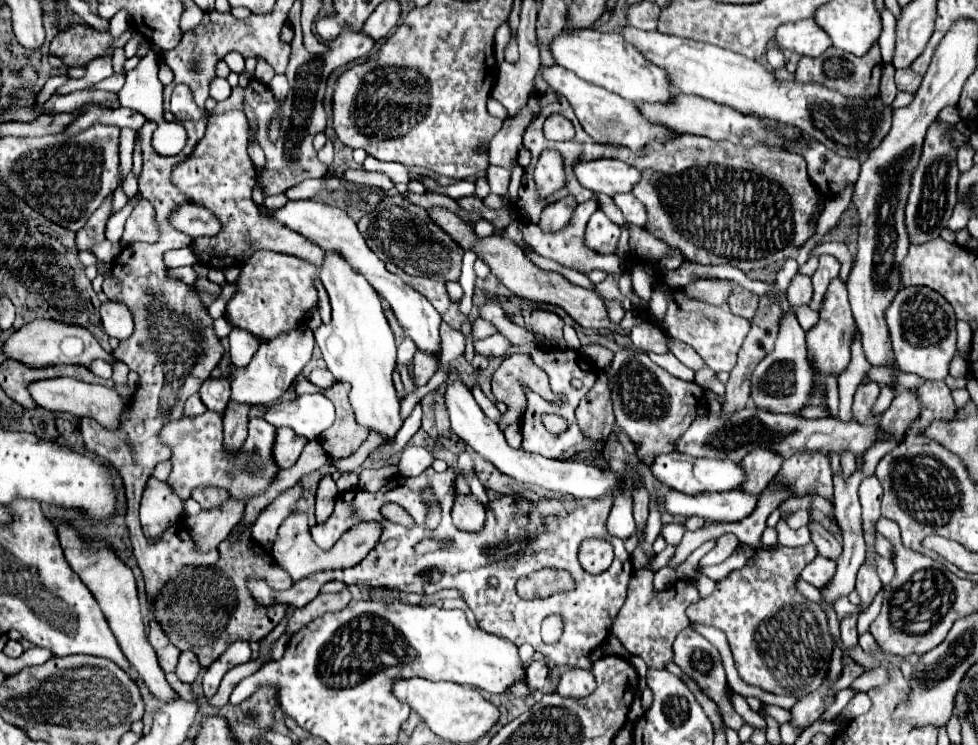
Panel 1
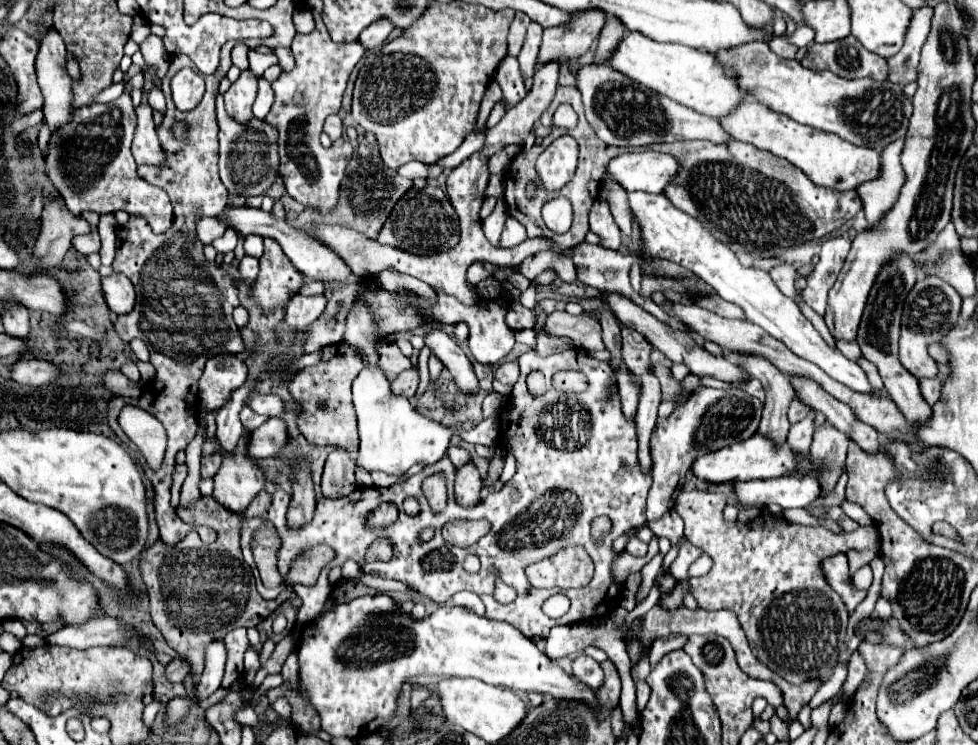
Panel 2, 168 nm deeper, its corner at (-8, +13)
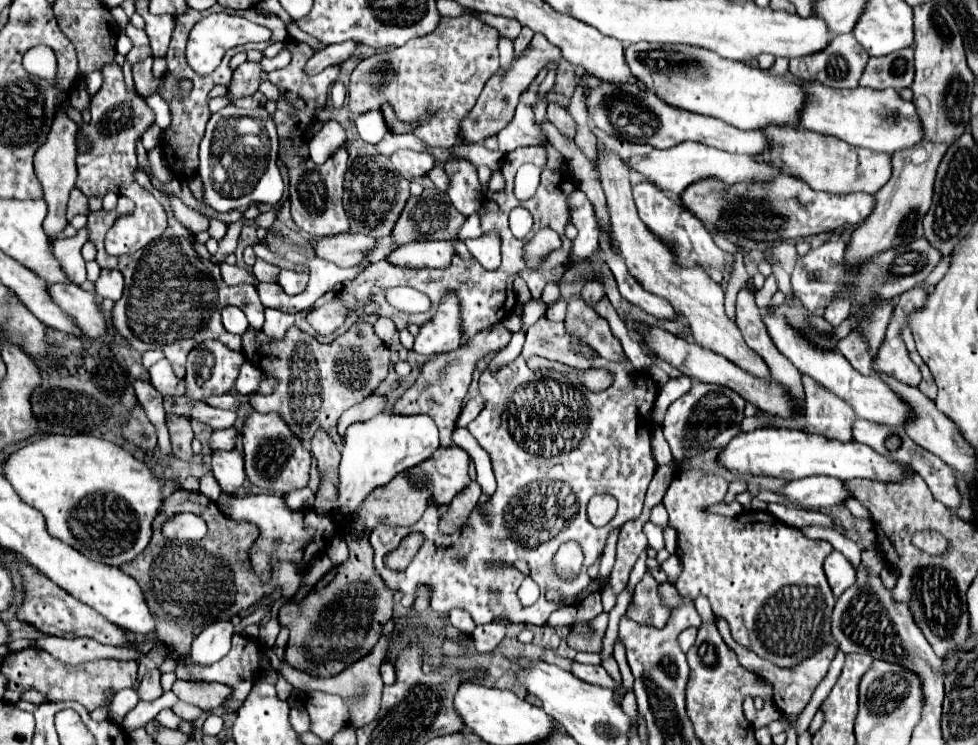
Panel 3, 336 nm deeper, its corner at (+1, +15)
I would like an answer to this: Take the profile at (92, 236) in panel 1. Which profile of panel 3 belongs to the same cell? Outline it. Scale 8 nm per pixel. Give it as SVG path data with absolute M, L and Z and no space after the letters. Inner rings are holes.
M73 189L67 203L67 219L71 221L77 213L87 213L87 197L79 189Z

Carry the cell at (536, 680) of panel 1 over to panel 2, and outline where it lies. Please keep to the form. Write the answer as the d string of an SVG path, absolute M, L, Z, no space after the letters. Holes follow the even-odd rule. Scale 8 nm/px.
M648 599L638 607L638 609L634 609L630 615L628 615L628 619L626 619L626 623L622 625L622 627L616 627L614 623L612 623L612 619L596 619L596 621L592 621L592 623L574 623L574 625L566 625L566 627L552 627L552 631L550 631L550 635L548 635L548 639L546 639L546 655L554 661L554 659L560 659L560 657L566 657L566 655L576 655L576 653L580 653L584 647L588 647L588 645L596 645L596 647L602 647L606 653L608 653L608 657L614 661L614 665L618 667L618 673L620 673L620 679L622 681L632 681L632 677L630 677L630 655L628 655L628 651L626 651L626 645L624 645L624 629L636 619L636 617L642 617L646 611L650 609L650 605L648 605Z

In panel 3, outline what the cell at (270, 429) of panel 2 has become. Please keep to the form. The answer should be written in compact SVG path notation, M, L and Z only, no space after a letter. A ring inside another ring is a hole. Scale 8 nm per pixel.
M233 427L213 431L209 437L211 451L229 451L235 447L235 443L237 443L237 431Z

